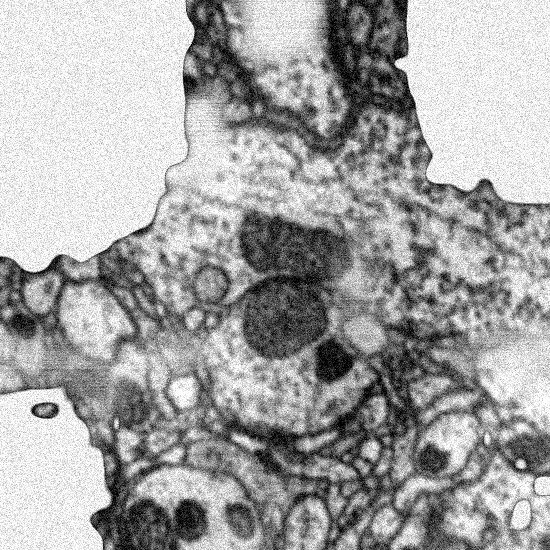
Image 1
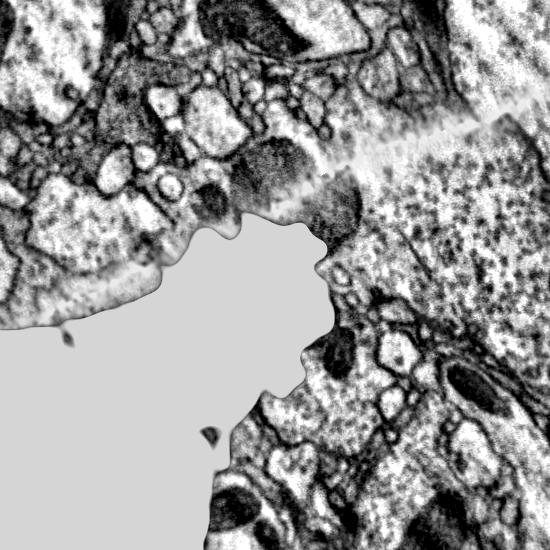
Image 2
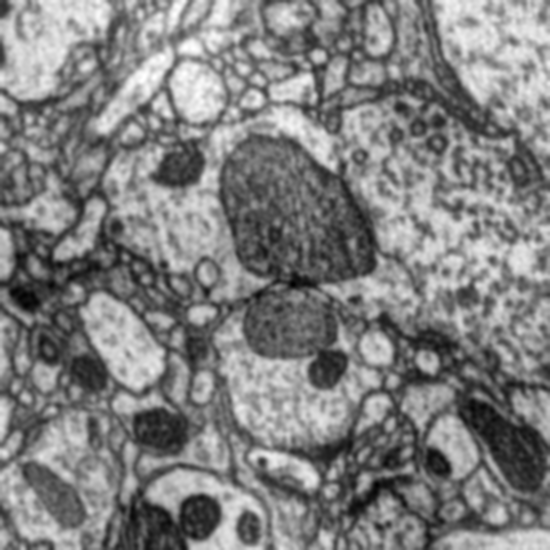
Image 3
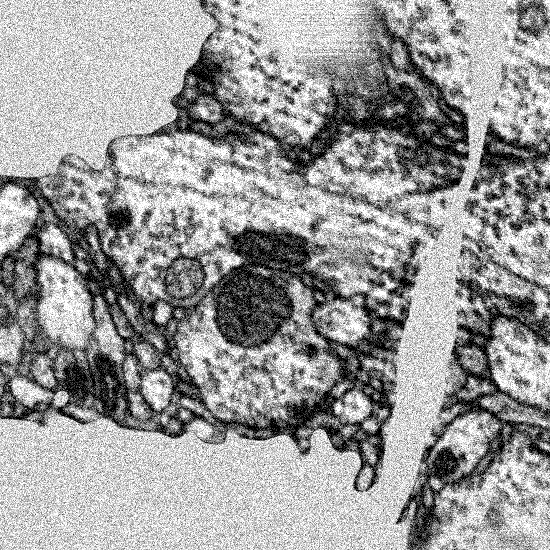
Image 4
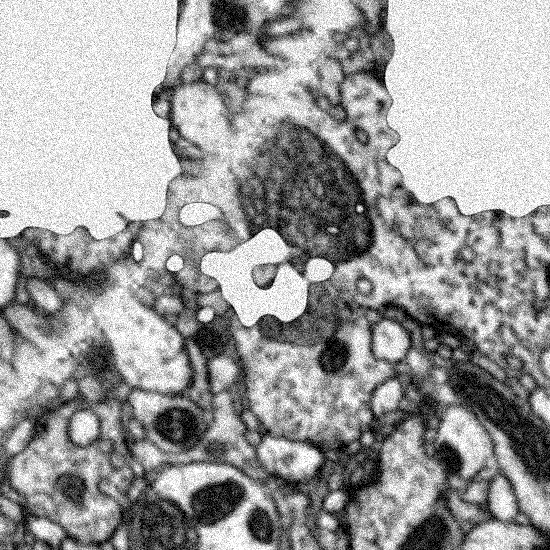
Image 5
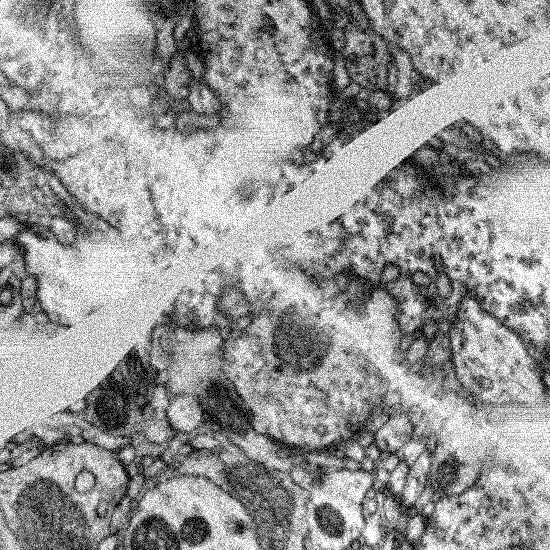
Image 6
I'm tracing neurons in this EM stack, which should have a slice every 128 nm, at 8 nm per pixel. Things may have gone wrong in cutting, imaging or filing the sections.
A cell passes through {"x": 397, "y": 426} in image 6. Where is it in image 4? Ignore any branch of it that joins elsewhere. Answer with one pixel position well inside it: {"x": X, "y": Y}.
{"x": 354, "y": 407}

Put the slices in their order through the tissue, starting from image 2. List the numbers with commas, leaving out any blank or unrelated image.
2, 5, 3, 1, 4, 6

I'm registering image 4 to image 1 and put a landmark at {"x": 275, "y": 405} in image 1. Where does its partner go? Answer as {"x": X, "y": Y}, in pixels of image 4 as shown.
{"x": 253, "y": 400}

